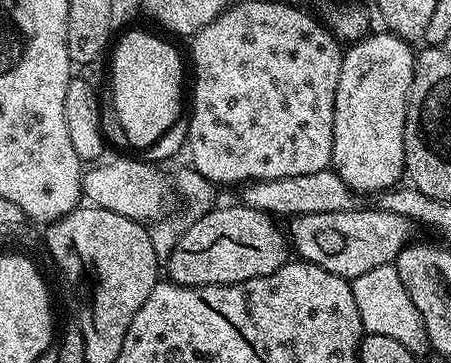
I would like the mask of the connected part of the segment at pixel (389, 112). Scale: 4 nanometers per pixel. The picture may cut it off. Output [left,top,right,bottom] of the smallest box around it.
[331,31,417,193]

